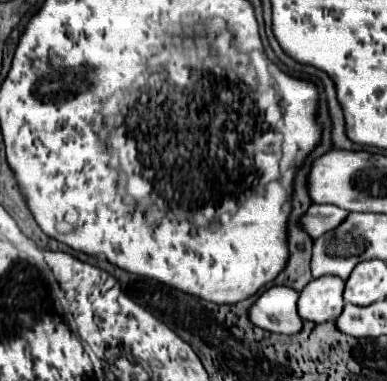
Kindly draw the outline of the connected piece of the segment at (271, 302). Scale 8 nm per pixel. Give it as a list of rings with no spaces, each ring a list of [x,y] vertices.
[[[270,287],[250,307],[250,321],[266,331],[294,335],[302,331],[302,319],[296,311],[298,293],[290,287]]]

